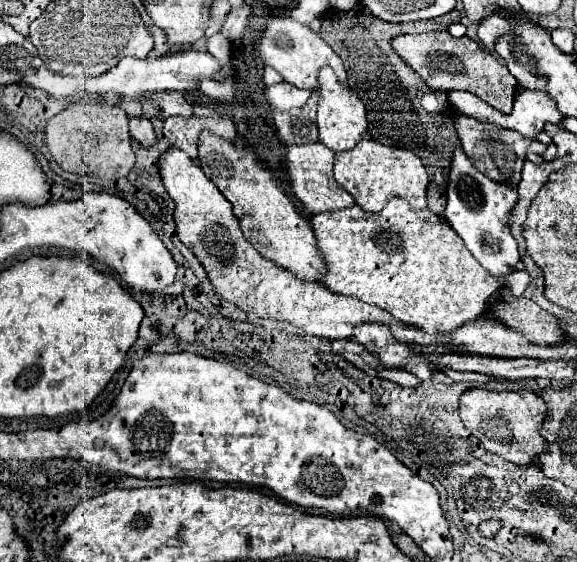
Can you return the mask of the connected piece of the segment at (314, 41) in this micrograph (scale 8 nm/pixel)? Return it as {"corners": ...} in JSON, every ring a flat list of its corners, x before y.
{"corners":[[273,17,267,23,265,31,261,33,257,51,259,51,265,65,279,71,285,81,291,81,291,85,295,85,299,89,317,89,317,73,327,63,335,69,341,83,347,83,345,81,347,75,345,75,345,67,343,67,341,57,337,57,335,51,315,31,311,31,303,23,297,23,291,17]]}

